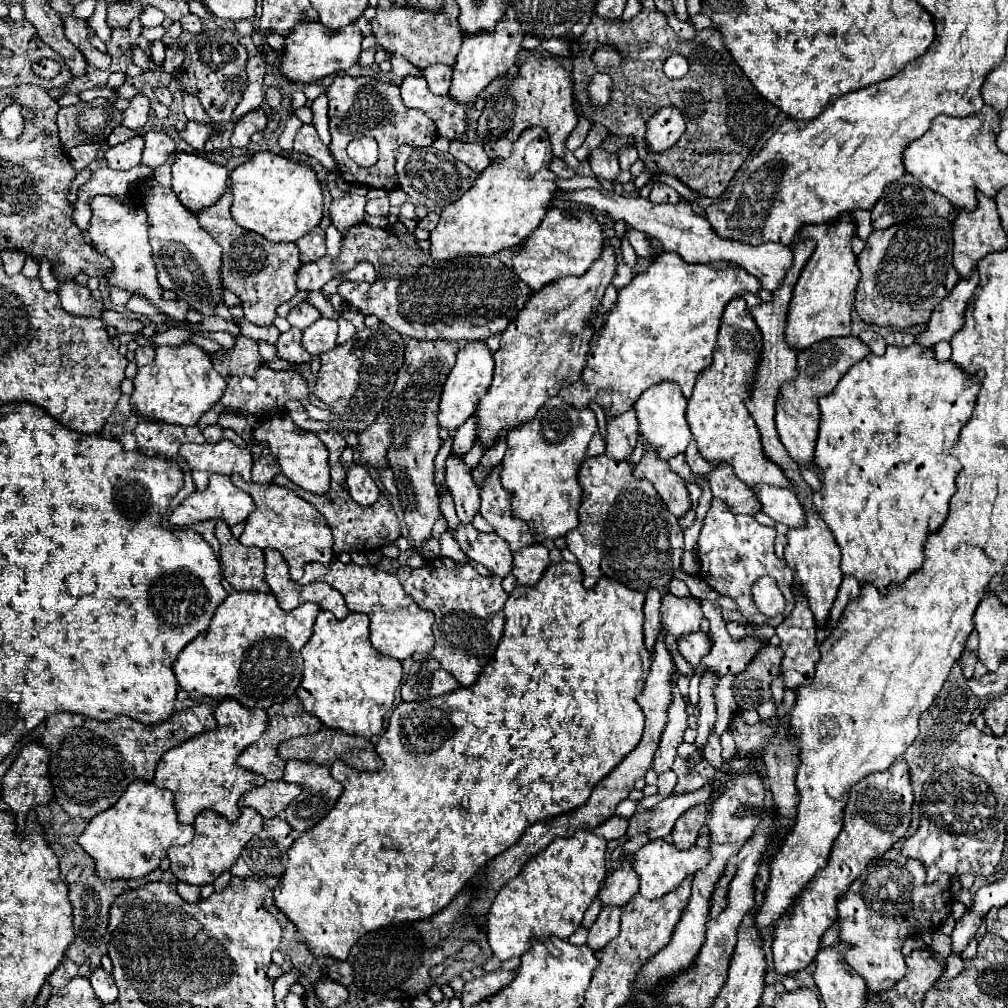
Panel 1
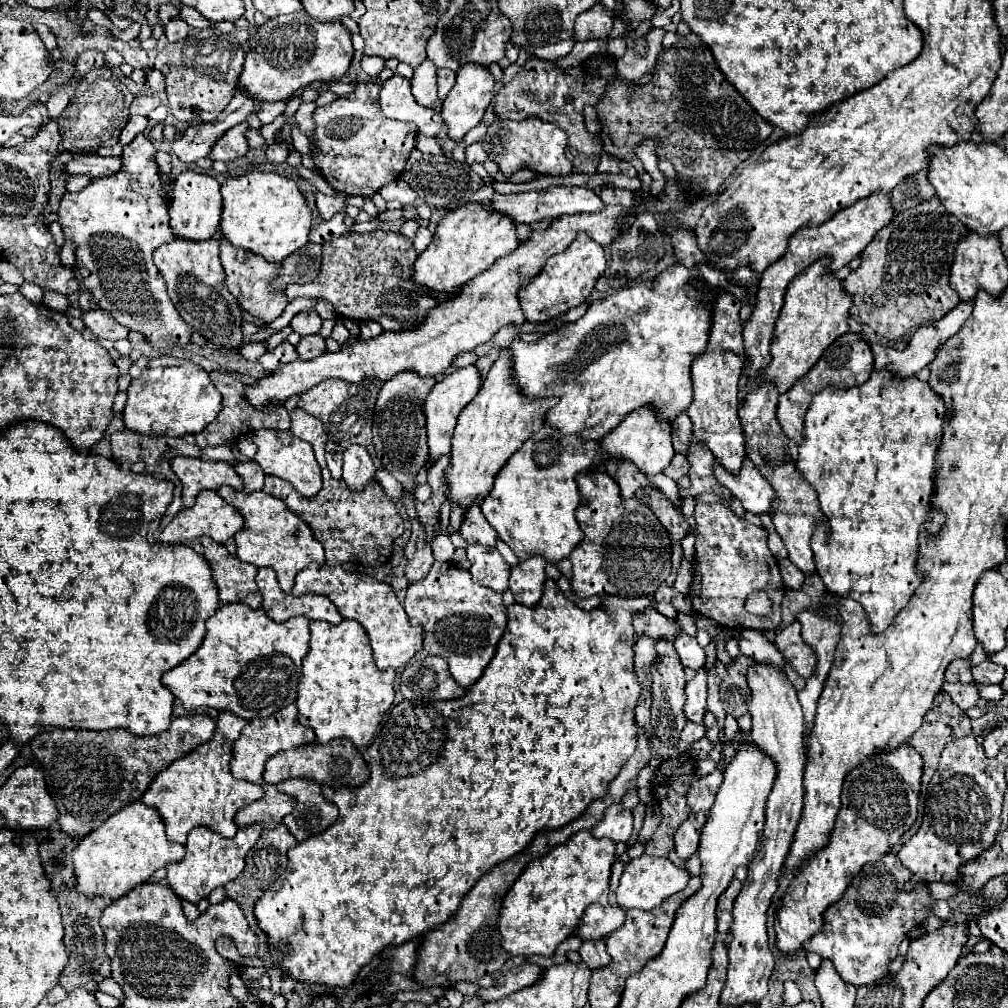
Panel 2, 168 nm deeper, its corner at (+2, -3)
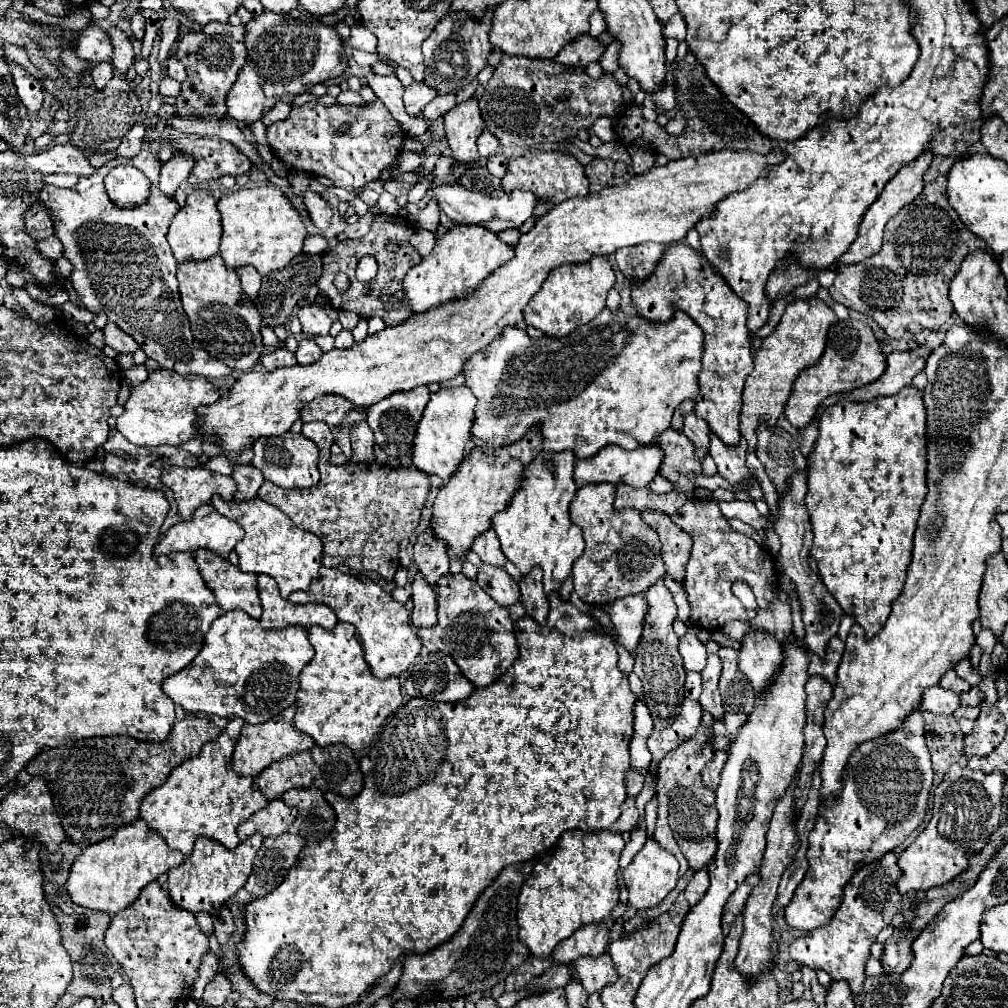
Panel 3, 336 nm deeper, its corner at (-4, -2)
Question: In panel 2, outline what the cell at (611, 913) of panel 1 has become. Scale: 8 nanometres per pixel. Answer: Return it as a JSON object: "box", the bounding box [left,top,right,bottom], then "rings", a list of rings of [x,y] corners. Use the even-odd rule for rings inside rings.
{"box":[579,938,611,970],"rings":[[[599,938],[599,940],[585,940],[579,948],[579,954],[581,954],[581,960],[591,966],[591,970],[595,968],[601,968],[601,966],[607,966],[611,962],[607,950],[605,950],[605,938]]]}

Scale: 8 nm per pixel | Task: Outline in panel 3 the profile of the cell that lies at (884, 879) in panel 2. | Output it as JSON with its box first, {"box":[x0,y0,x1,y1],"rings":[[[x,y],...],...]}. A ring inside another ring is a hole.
{"box":[789,853,911,995],"rings":[[[885,853],[881,859],[863,865],[851,881],[843,889],[843,901],[839,909],[835,911],[833,919],[815,931],[809,931],[801,937],[797,937],[789,945],[789,955],[795,963],[811,967],[811,969],[823,969],[831,975],[835,981],[847,981],[853,995],[861,993],[861,985],[865,981],[865,961],[871,957],[869,947],[877,939],[879,931],[889,927],[895,913],[901,913],[903,909],[911,907],[911,899],[907,895],[901,895],[895,889],[895,881],[899,877],[897,867],[897,855]]]}

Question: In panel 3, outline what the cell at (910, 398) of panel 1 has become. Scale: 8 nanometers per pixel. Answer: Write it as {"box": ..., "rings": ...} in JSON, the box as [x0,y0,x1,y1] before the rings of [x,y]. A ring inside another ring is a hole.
{"box":[805,385,927,639],"rings":[[[913,385],[901,389],[897,395],[879,397],[875,401],[869,401],[867,405],[863,405],[863,403],[845,403],[843,401],[843,405],[833,405],[831,409],[825,409],[821,419],[819,419],[819,439],[815,443],[815,449],[813,449],[811,457],[809,457],[809,491],[807,491],[807,497],[805,497],[805,507],[809,511],[809,521],[811,521],[811,531],[813,531],[813,543],[811,543],[809,555],[817,563],[819,577],[821,577],[823,585],[837,599],[837,603],[841,605],[845,615],[855,617],[855,621],[863,627],[867,639],[875,637],[881,631],[881,627],[885,625],[885,621],[887,621],[887,617],[891,613],[889,611],[891,603],[903,591],[907,565],[911,563],[913,533],[915,533],[921,501],[923,501],[923,497],[927,493],[927,489],[925,489],[925,459],[927,459],[925,431],[927,431],[927,411],[923,409],[921,391],[917,391]]]}

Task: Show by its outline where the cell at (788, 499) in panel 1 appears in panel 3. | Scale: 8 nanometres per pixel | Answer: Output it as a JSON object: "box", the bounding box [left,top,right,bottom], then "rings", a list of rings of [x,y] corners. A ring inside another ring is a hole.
{"box":[709,431,753,485],"rings":[[[713,431],[709,441],[709,455],[717,463],[717,473],[727,479],[731,485],[737,485],[741,481],[747,481],[747,477],[753,477],[745,465],[745,453],[747,453],[747,441],[739,441],[737,445],[725,445]]]}

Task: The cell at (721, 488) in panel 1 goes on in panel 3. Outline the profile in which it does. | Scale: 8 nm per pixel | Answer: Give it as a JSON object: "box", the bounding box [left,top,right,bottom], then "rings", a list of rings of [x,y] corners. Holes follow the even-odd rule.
{"box":[683,413,709,461],"rings":[[[695,413],[685,415],[685,425],[683,425],[683,433],[693,441],[695,445],[695,455],[699,455],[699,461],[703,461],[705,453],[707,453],[707,441],[709,441],[709,425],[699,419]]]}

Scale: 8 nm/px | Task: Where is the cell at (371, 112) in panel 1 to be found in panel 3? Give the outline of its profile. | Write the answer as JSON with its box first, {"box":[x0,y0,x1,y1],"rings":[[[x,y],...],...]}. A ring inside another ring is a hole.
{"box":[267,99,405,191],"rings":[[[377,99],[373,105],[333,105],[325,107],[319,103],[305,103],[299,107],[293,107],[291,117],[283,123],[275,123],[267,127],[267,143],[277,159],[283,161],[283,165],[289,171],[303,171],[317,177],[327,177],[333,181],[333,185],[355,191],[363,185],[375,181],[379,173],[393,163],[393,159],[399,155],[401,145],[405,141],[403,129],[399,129],[399,123],[383,109],[383,103]]]}

